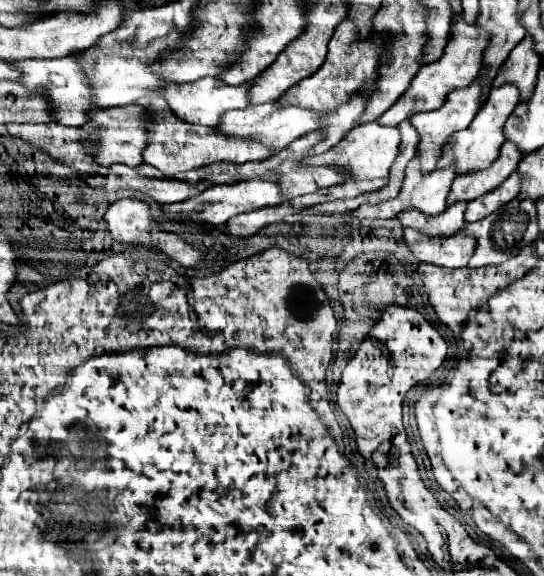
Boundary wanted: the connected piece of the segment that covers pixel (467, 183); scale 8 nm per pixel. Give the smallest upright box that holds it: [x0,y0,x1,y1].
[447,140,521,204]

